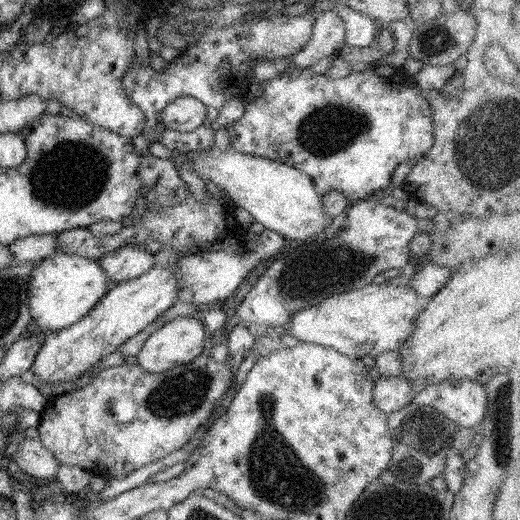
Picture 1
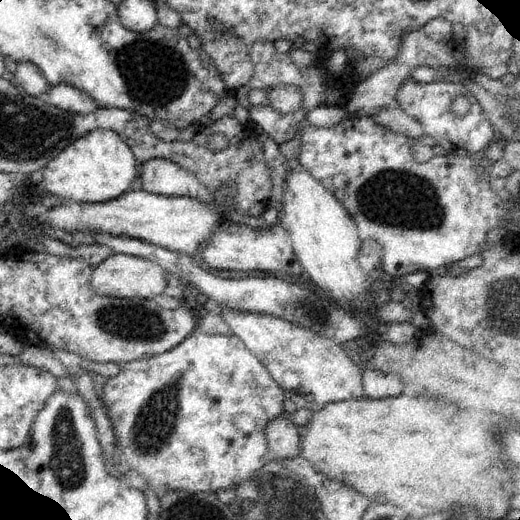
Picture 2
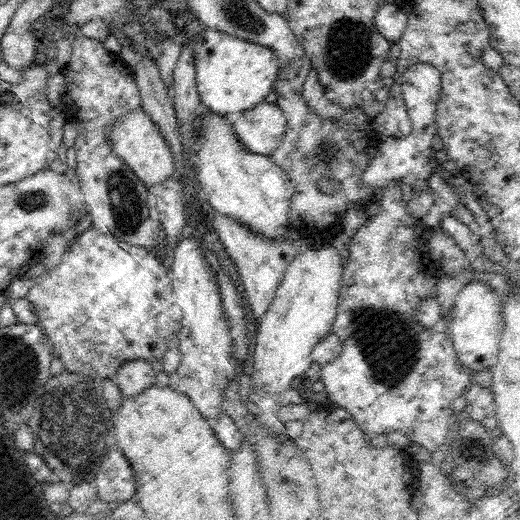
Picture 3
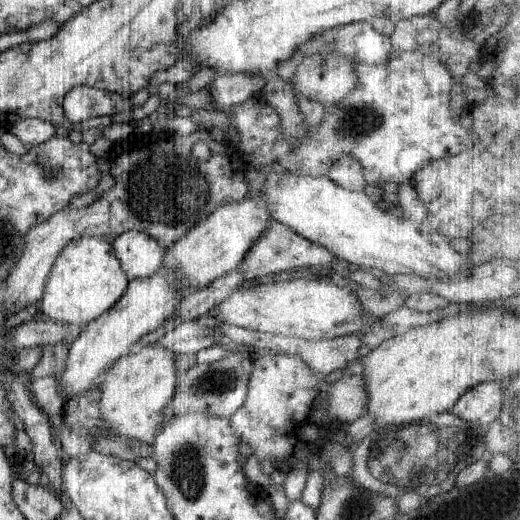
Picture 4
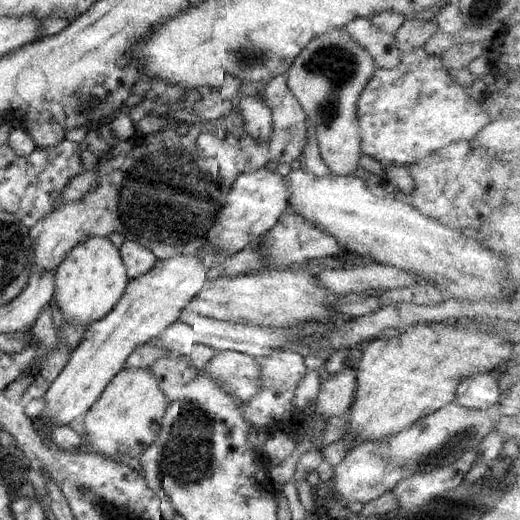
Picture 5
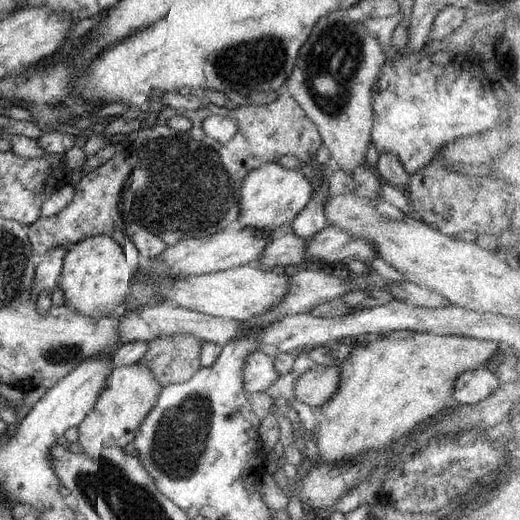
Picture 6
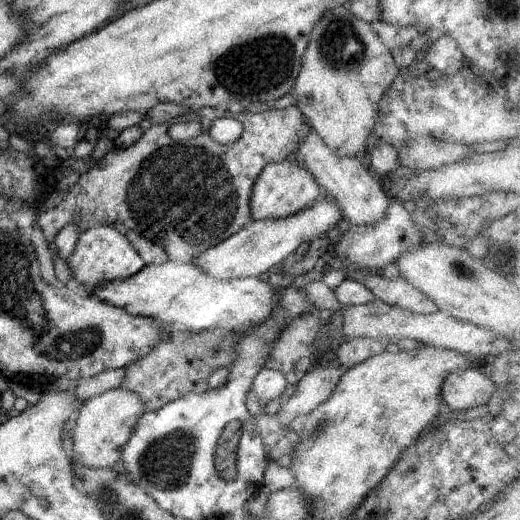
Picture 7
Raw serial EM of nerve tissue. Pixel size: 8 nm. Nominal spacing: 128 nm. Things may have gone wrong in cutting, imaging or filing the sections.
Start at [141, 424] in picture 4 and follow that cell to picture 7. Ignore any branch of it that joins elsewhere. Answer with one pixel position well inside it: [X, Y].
[106, 423]

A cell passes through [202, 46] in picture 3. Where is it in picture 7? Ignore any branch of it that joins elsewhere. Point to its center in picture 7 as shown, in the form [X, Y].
[102, 255]

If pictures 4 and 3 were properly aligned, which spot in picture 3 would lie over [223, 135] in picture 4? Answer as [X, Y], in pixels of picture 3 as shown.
[379, 215]

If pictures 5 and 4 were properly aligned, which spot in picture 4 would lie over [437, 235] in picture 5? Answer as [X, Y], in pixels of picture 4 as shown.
[438, 247]

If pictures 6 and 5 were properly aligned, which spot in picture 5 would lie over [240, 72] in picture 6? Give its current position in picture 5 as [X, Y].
[243, 68]

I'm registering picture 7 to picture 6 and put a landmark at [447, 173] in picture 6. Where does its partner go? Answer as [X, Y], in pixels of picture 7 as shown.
[444, 176]

